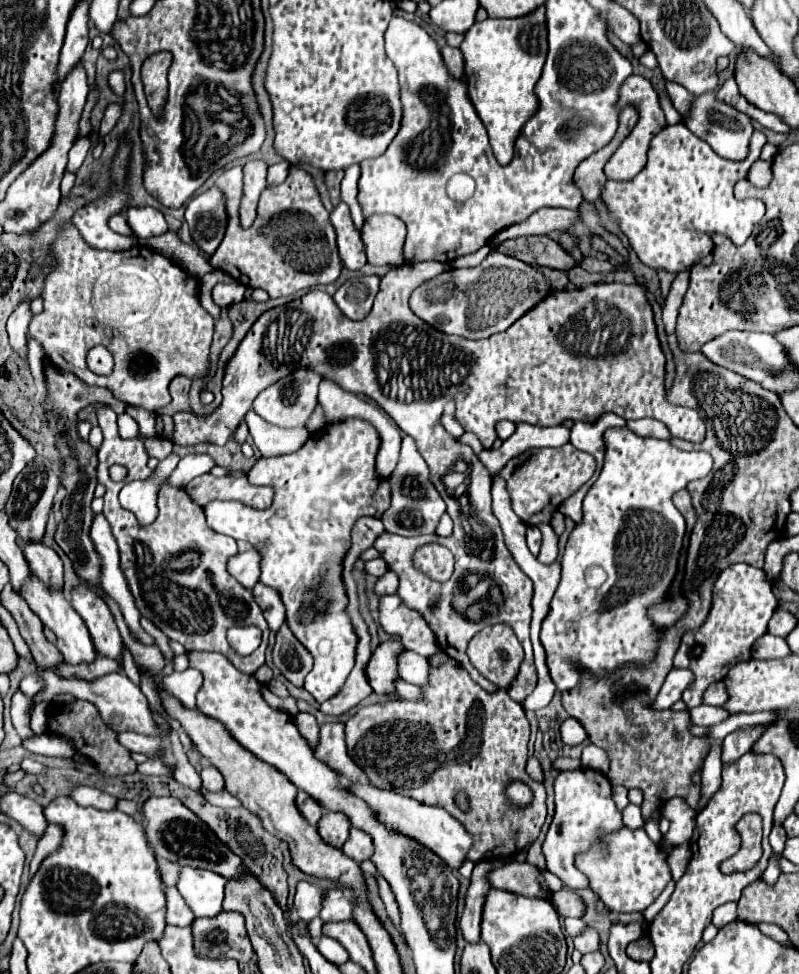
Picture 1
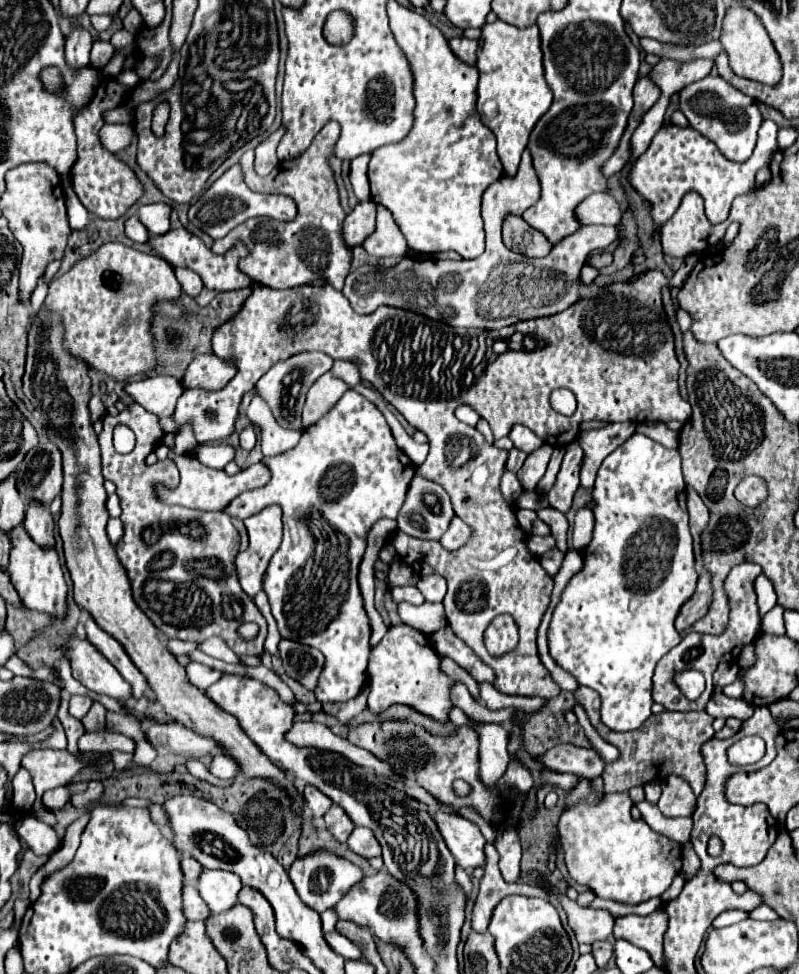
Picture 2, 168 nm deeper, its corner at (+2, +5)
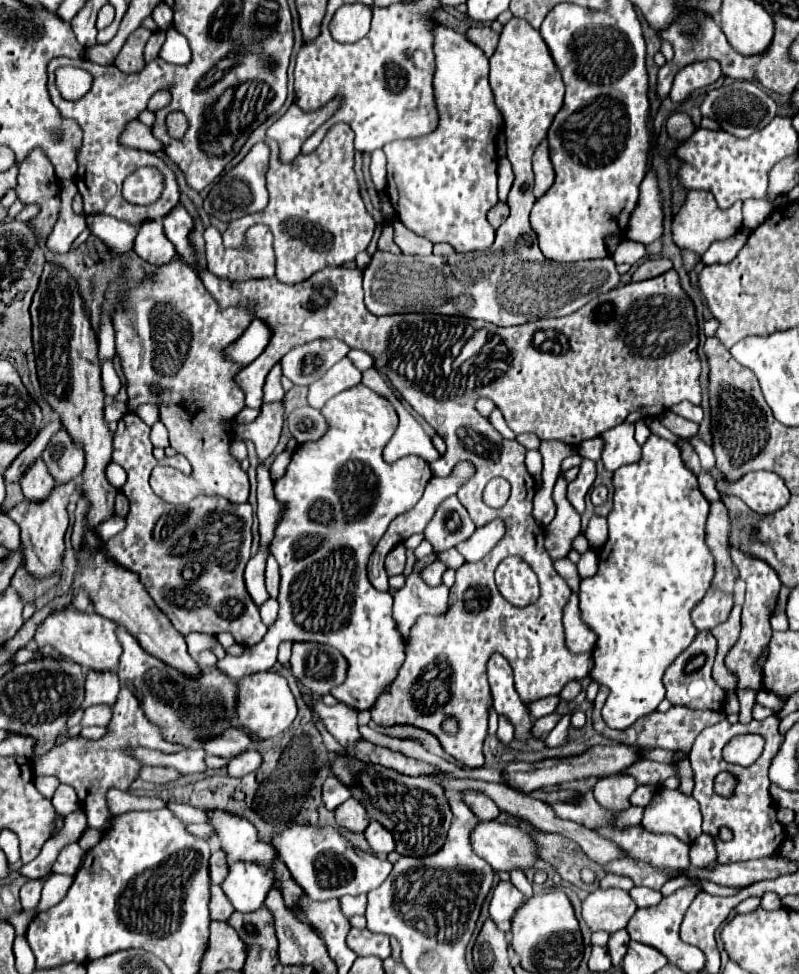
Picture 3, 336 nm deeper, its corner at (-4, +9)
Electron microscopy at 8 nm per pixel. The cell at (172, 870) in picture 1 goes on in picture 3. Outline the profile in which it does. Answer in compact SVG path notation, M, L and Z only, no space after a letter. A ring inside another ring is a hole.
M221 850L211 854L209 874L211 874L211 884L221 884L223 878L227 876L227 860L225 860L225 854Z

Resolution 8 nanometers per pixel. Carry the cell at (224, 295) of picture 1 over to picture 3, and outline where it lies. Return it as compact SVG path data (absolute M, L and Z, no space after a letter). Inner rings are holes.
M255 224L245 234L245 248L225 248L221 242L221 234L215 226L209 226L203 232L205 238L205 260L207 270L211 270L219 278L227 278L233 282L243 282L247 278L271 278L275 276L275 254L273 254L273 234L267 226Z

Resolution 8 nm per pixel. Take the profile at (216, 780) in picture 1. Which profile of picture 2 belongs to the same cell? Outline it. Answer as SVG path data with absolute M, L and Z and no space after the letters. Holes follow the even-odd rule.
M219 754L219 756L215 756L215 760L211 762L209 772L211 772L213 776L217 776L217 778L229 780L229 778L235 778L235 776L241 772L241 768L237 766L235 758L231 758L231 756L227 756L227 754Z

